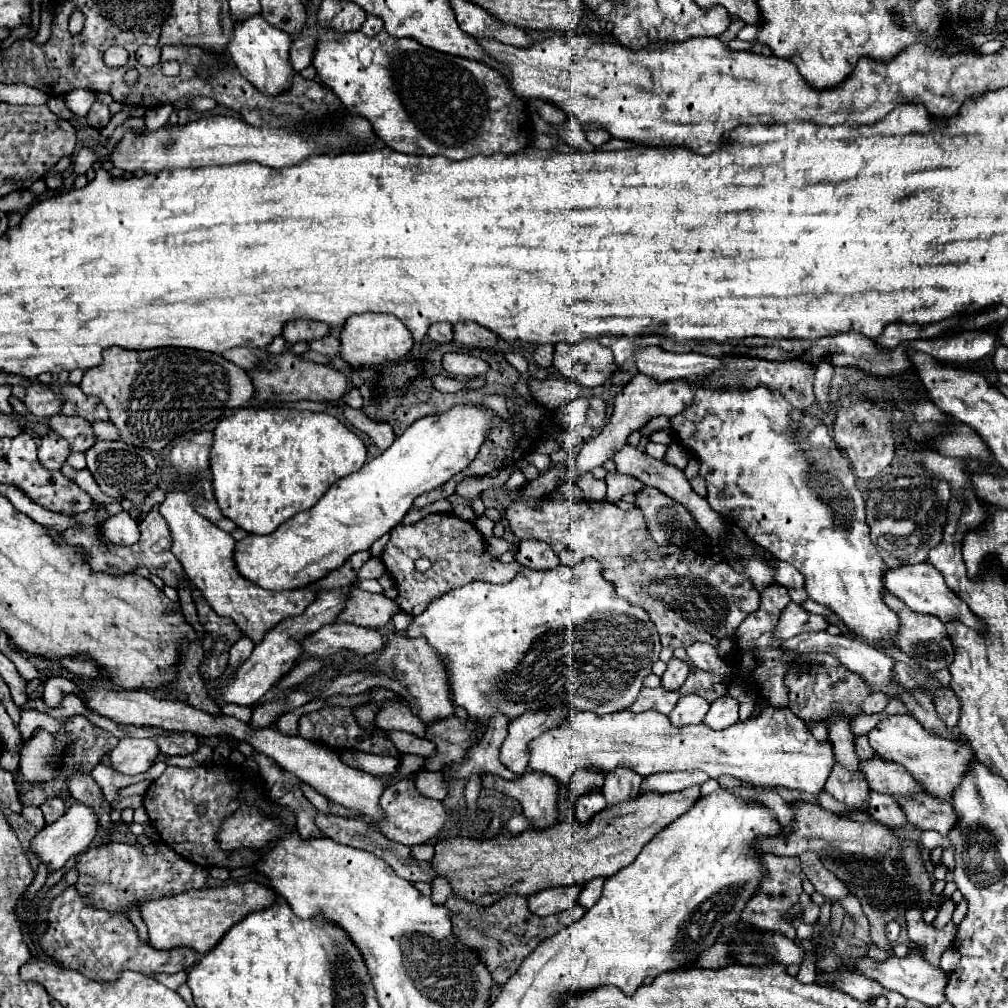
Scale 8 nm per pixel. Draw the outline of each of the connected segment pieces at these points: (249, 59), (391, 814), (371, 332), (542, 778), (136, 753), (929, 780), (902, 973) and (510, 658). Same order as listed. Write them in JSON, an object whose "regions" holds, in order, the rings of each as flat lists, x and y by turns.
{"regions":[[[260,13,246,17,242,21,232,23,232,37,228,41,228,53,230,59,236,63,238,71,254,83,260,91,268,95,276,95,278,91,288,89,290,77,294,75,290,63,288,63,288,49,290,49,290,35,284,33,282,29,272,27]],[[402,779,402,781,390,785,382,793,380,805,384,807,386,819,380,821,380,823,374,823,374,827,378,827,388,839,392,839,396,843,402,843,402,845,408,845,408,847,422,845,422,843,428,843,428,841,436,839,438,833,442,831,442,827,446,825,448,815,450,815,450,811,446,809,446,805,442,801,430,799,430,797,422,797,416,791,412,779]],[[364,313,364,315,352,315,340,333,340,343,342,343,342,357,352,365,352,367,370,367,370,365,384,365,390,361,400,361,414,345,412,333,408,327,392,317,392,315,378,315,378,313]],[[528,771,516,781,504,781,496,775,482,775,484,787,494,787,520,801,524,817,532,823,532,829,546,829,556,823,556,791,554,777]],[[124,737,112,751,112,765,116,771,126,775,146,773,160,755,160,747,154,739,132,739]],[[890,715,882,719,868,733,868,739,874,753,888,761,904,765,912,773,912,777,938,799,946,799,956,789,956,785,960,785,960,779,964,779,974,761,972,747,968,747,966,739,938,739,938,735,924,731,924,727,920,727,920,723,916,723,916,719,908,715]],[[920,945,910,949,910,953,906,957,890,957,888,961,882,961,882,963,876,963,876,961,864,957,864,959,856,959,854,965,856,965,856,971,878,981,882,987,886,987,890,991,902,993,906,999,916,999,928,1007,940,1007,946,1001,944,991,948,985,948,973,944,969,932,965,926,959,924,947,920,947]],[[588,559,588,561,584,561,580,565,574,565,574,567,566,567,566,565,560,563,558,567,554,567,550,571,524,569,524,571,520,571,520,575,516,575,512,581,508,581,504,585,484,583,484,581,466,583,464,587,452,589,452,591,440,595,440,599,432,601,424,613,412,617,410,627,406,631,400,631,400,635,404,635,404,637,424,637,434,647,434,651,446,663,444,667,446,667,446,675,448,675,454,705,464,707,472,721,490,721,496,715,504,715,508,721,512,721,512,719,528,713,528,711,542,711,542,709,560,707,560,705,572,707,572,713,592,711,596,715,608,715,608,713,624,711,638,699,640,689,642,689,642,681,644,681,644,677,648,677,652,673,652,665,654,665,654,661,658,661,658,653,660,653,658,631,656,631,654,623,650,621,650,617,646,615,646,611,642,611,640,607,630,605,628,601,624,601,622,597,616,595,614,585,602,577,602,567,596,559]]]}

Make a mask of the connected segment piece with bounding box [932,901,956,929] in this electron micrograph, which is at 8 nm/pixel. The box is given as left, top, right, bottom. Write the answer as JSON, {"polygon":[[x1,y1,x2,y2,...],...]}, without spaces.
{"polygon":[[946,901,944,903,944,907,940,907,940,911,938,911,938,915,936,915,936,919,932,921,932,927,936,927,936,929,942,929,950,919,952,919,952,911,954,911,954,903,952,901]]}

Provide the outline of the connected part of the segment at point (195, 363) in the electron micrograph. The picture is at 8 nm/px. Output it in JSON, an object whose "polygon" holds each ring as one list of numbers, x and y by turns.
{"polygon":[[110,347,102,353,102,363,84,373,80,389,102,399,110,411,120,439,144,449,164,449,168,443,200,431,208,421,222,419,228,411,244,407,254,385,248,371,216,353,194,349,148,349,130,351]]}

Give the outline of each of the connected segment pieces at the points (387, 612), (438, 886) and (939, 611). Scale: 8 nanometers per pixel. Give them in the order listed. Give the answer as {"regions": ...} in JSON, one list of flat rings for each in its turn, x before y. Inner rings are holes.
{"regions":[[[358,585,348,589,344,599,344,611,336,617,340,623,354,623,360,627,382,627,400,607,382,593,362,591]],[[436,877,432,883,432,901,434,903,444,903,452,895,452,885,446,877]],[[918,563,918,565,908,565,908,567,898,567,898,569,888,569,884,573,884,587,886,591,890,591,894,597,898,597,900,601,904,601,912,611,918,613,930,613,940,617,942,621,948,619,960,619,964,625,968,627,980,627,980,619,968,609,968,605,956,597,952,591,948,591,940,571,936,567,932,567,930,563]]]}

